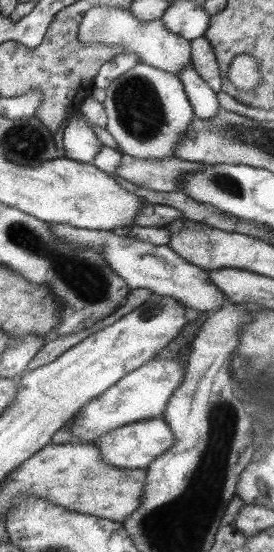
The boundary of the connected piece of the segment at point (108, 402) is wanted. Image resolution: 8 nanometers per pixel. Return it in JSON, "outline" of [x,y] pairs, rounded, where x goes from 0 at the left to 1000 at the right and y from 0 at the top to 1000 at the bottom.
{"outline":[[[544,652],[515,665],[434,685],[387,710],[347,717],[310,730],[252,766],[248,783],[288,803],[328,803],[405,779],[460,772],[485,764],[544,761],[588,754],[599,736],[631,714],[631,707],[661,696],[675,665],[653,654]]]}

